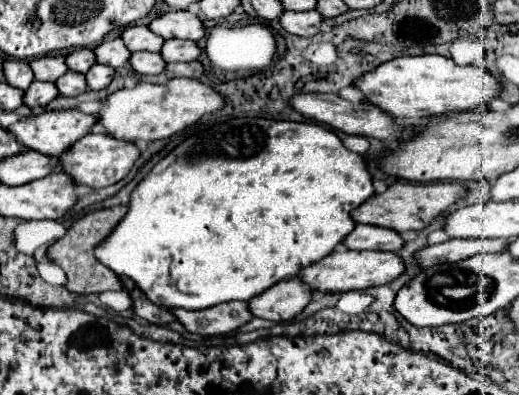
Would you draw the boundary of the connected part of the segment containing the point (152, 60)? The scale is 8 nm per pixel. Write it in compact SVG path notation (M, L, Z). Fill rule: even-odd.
M135 52L129 58L129 64L133 68L133 72L137 74L159 74L165 70L165 60L161 58L161 54L153 54L153 52Z

